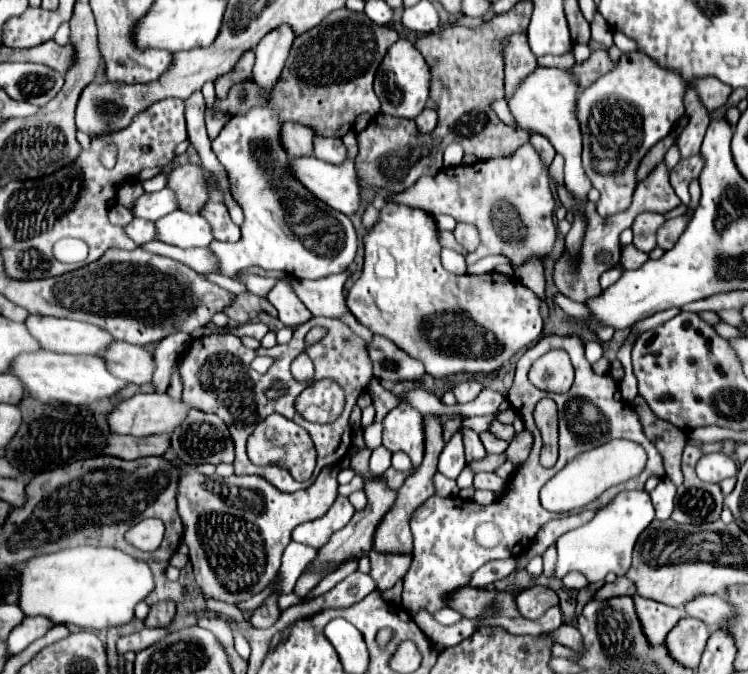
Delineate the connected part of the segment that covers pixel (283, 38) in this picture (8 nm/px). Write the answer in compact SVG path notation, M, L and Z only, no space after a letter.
M282 24L268 32L268 36L264 36L264 40L260 40L260 44L254 48L256 52L254 80L256 84L260 84L264 92L268 92L276 84L280 68L288 58L288 48L292 46L292 40L294 40L292 26Z

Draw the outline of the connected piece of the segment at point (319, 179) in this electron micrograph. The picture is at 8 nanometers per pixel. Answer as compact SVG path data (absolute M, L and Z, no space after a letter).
M350 130L348 136L342 138L342 142L348 150L348 158L342 164L330 164L330 162L318 160L316 156L300 156L300 158L290 160L290 172L318 200L322 200L324 204L328 204L330 208L334 208L334 210L338 210L346 216L352 216L360 206L360 188L358 188L358 176L356 176L356 170L354 170L355 159L358 154L354 130Z

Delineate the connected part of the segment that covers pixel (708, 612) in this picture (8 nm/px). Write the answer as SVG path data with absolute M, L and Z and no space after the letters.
M706 594L692 598L682 608L688 616L698 618L710 626L722 626L724 616L732 614L732 608L728 608L726 600L722 600L720 596L706 596Z

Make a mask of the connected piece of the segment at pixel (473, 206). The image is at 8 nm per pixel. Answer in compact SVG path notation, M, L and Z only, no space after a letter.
M524 144L524 148L518 148L514 156L508 158L496 158L496 160L478 160L474 164L460 164L452 168L440 170L436 176L422 176L412 184L408 190L400 194L392 194L388 198L394 204L404 204L410 208L424 208L428 214L450 214L458 222L476 224L480 228L482 244L476 248L474 254L466 256L466 264L474 264L484 256L490 254L504 254L512 260L512 266L520 266L530 256L548 256L554 246L556 238L556 224L554 224L554 196L550 190L550 176L544 164L540 164L540 156L532 148L532 144Z

